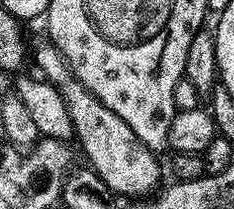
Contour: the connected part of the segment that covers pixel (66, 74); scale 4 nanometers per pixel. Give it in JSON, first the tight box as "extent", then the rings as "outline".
{"extent":[32,43,158,193],"outline":[[[53,43],[45,44],[38,45],[35,49],[33,46],[32,61],[34,57],[38,64],[37,72],[62,92],[62,98],[74,123],[77,140],[82,140],[82,149],[90,160],[89,168],[98,174],[107,190],[119,189],[122,193],[144,192],[146,184],[158,173],[155,150],[147,147],[138,138],[136,131],[132,131],[132,127],[128,127],[128,123],[120,119],[120,115],[108,111],[108,107],[104,107],[104,103],[100,103],[100,99],[96,99],[88,87],[78,81],[66,58]]]}

